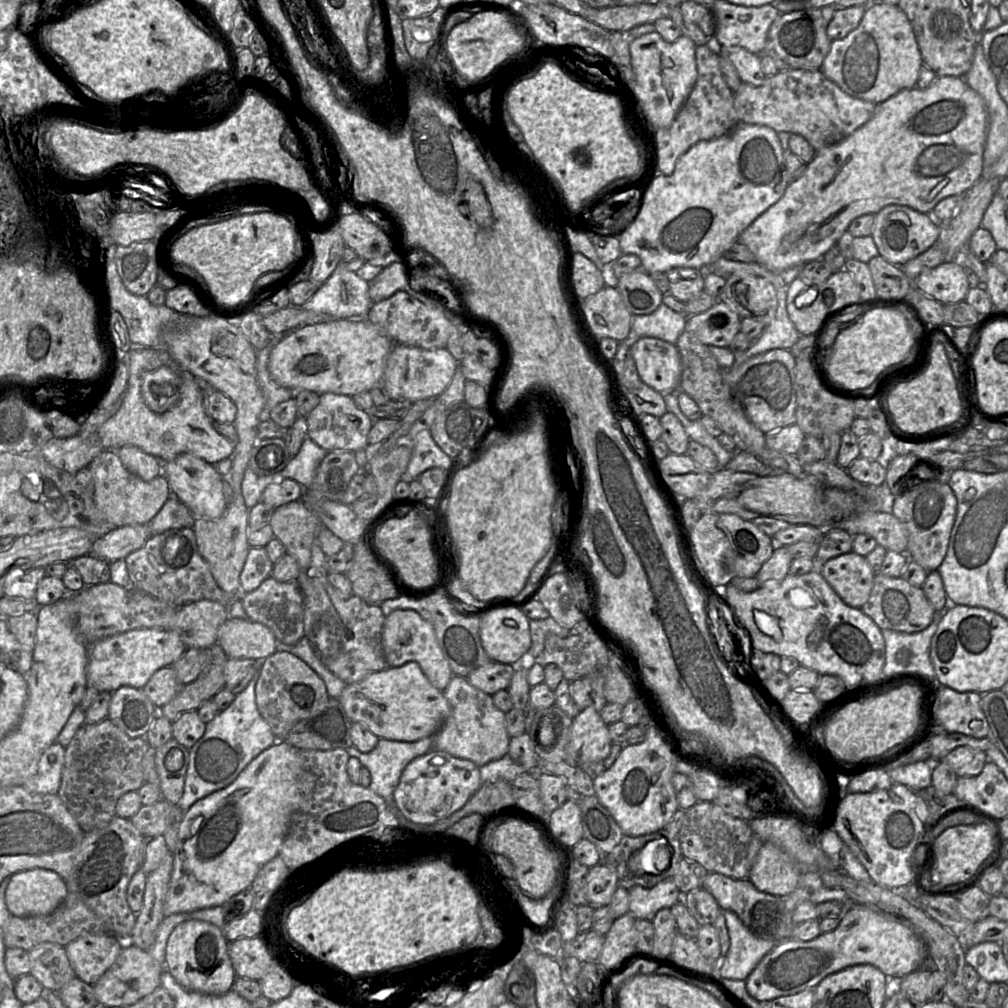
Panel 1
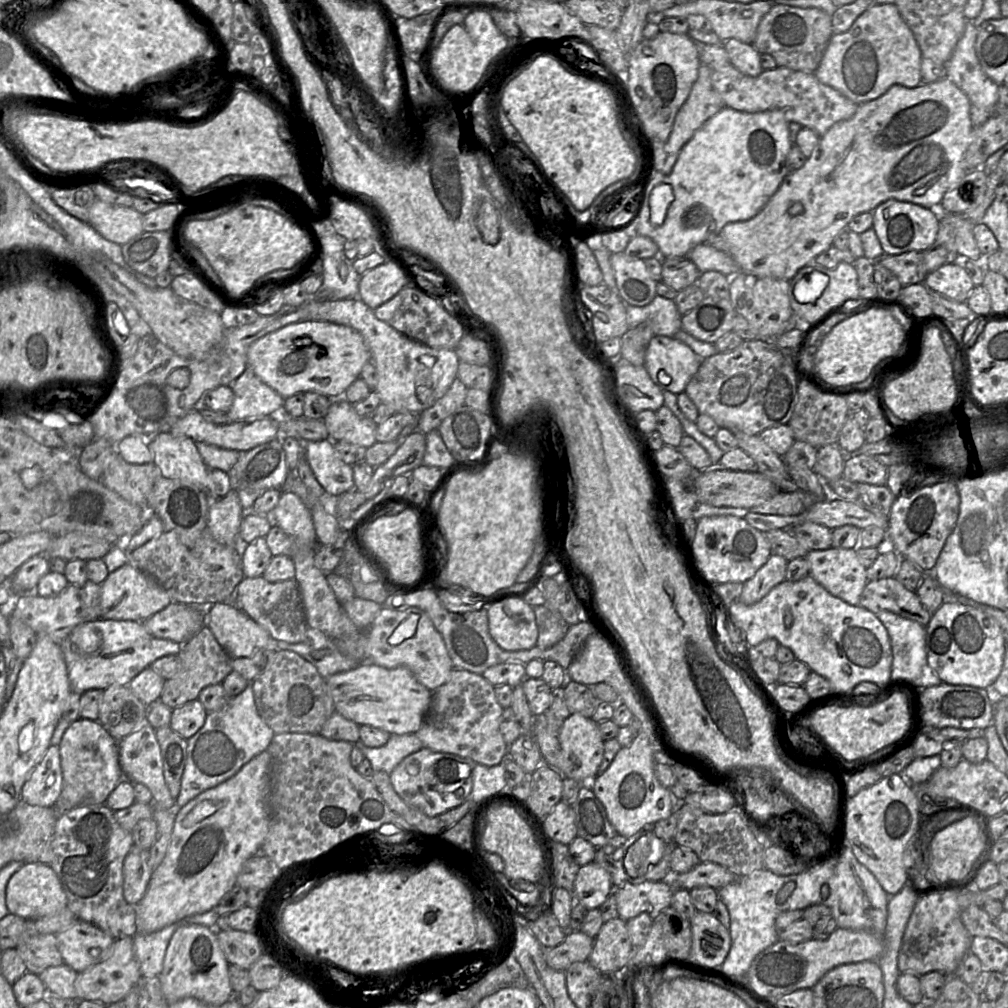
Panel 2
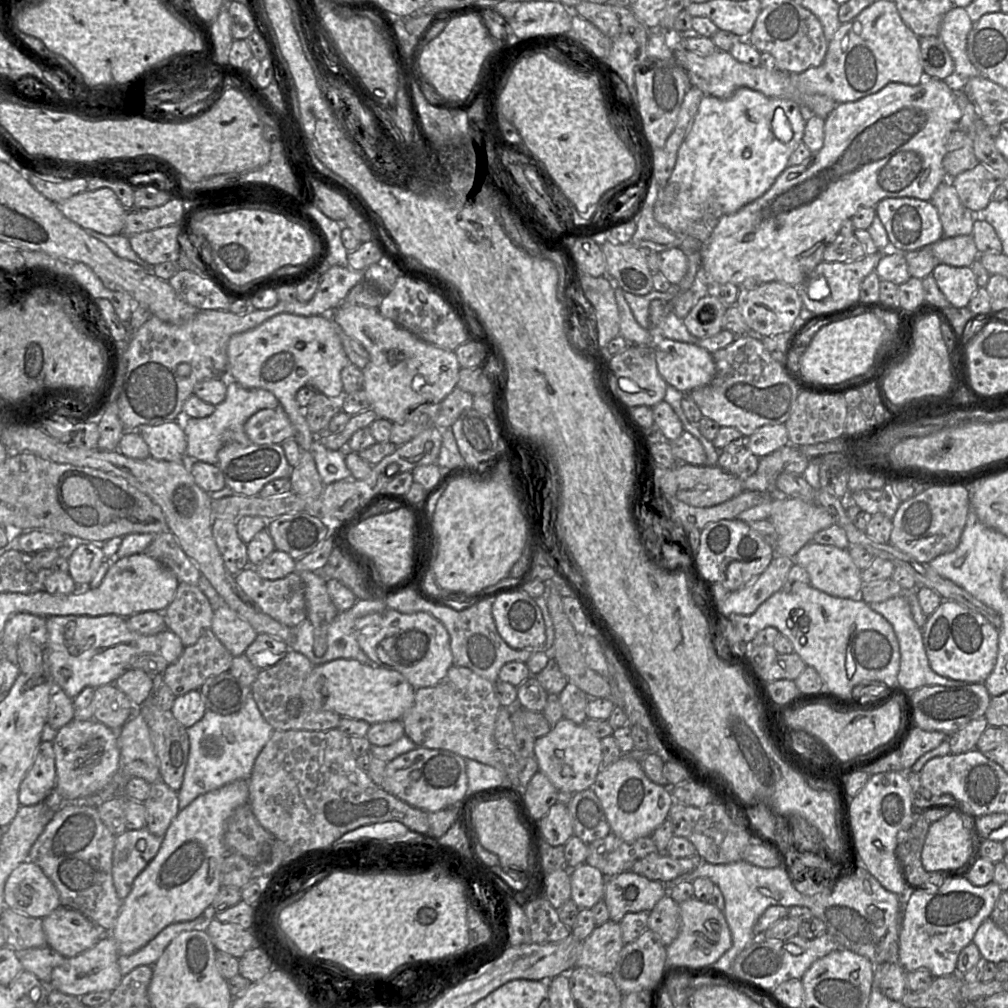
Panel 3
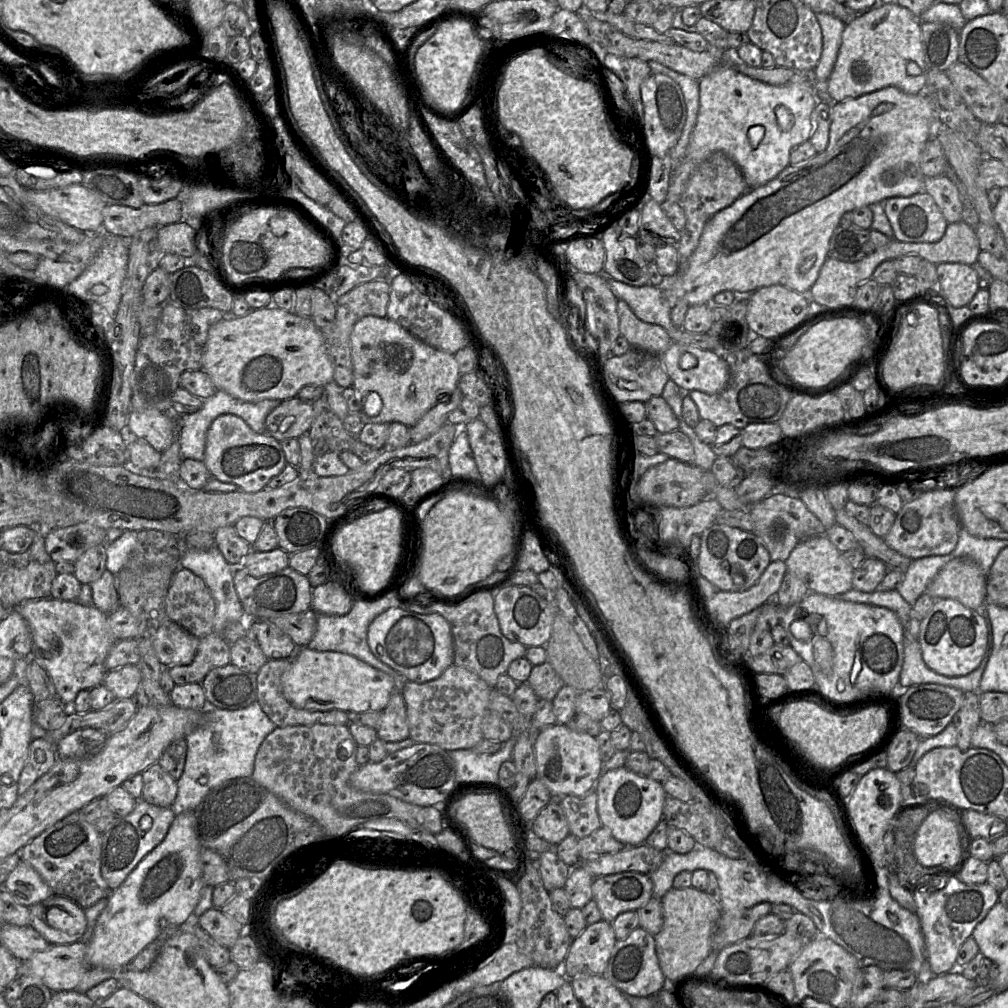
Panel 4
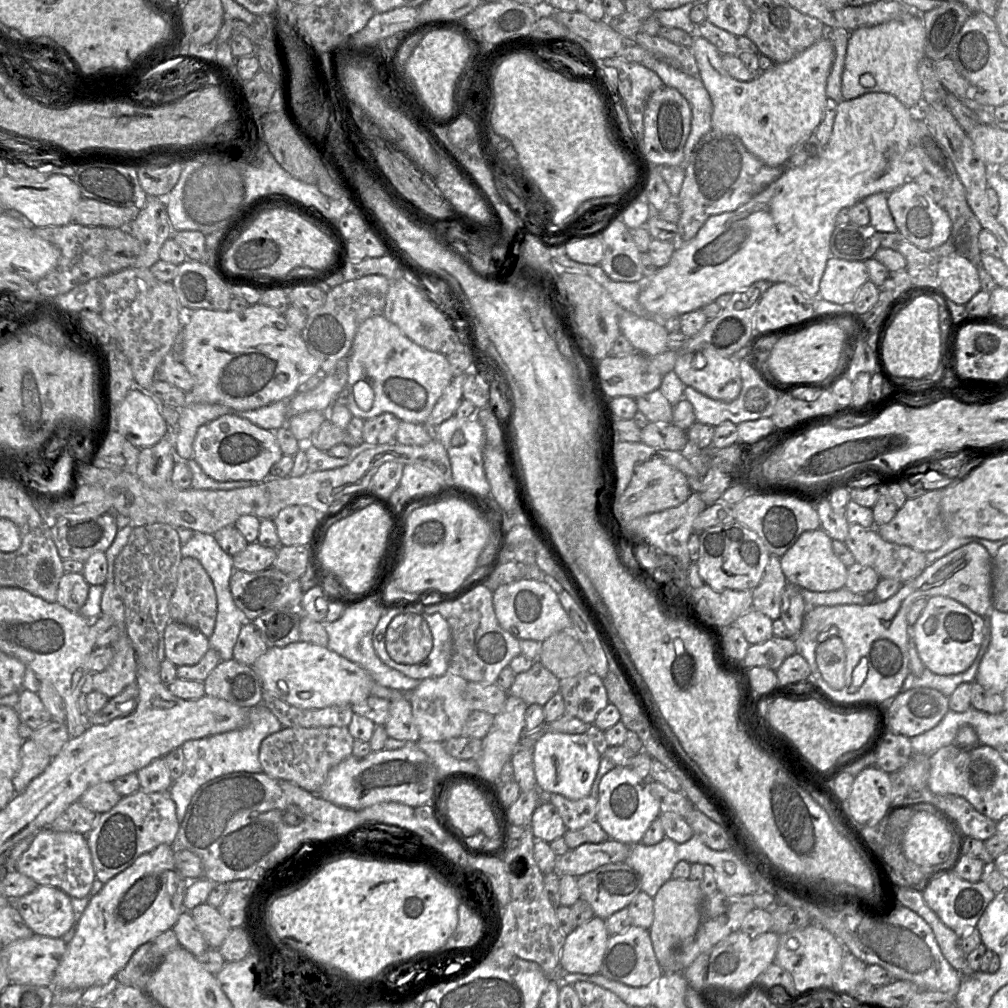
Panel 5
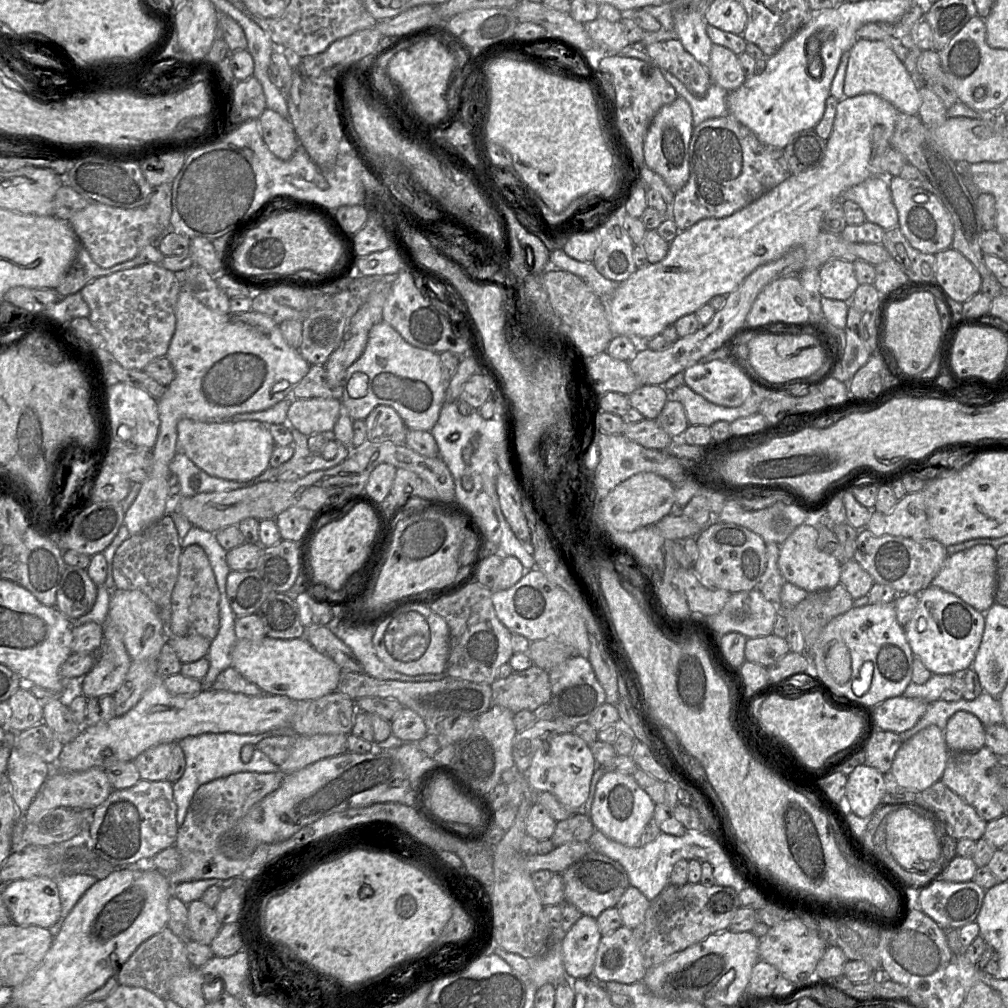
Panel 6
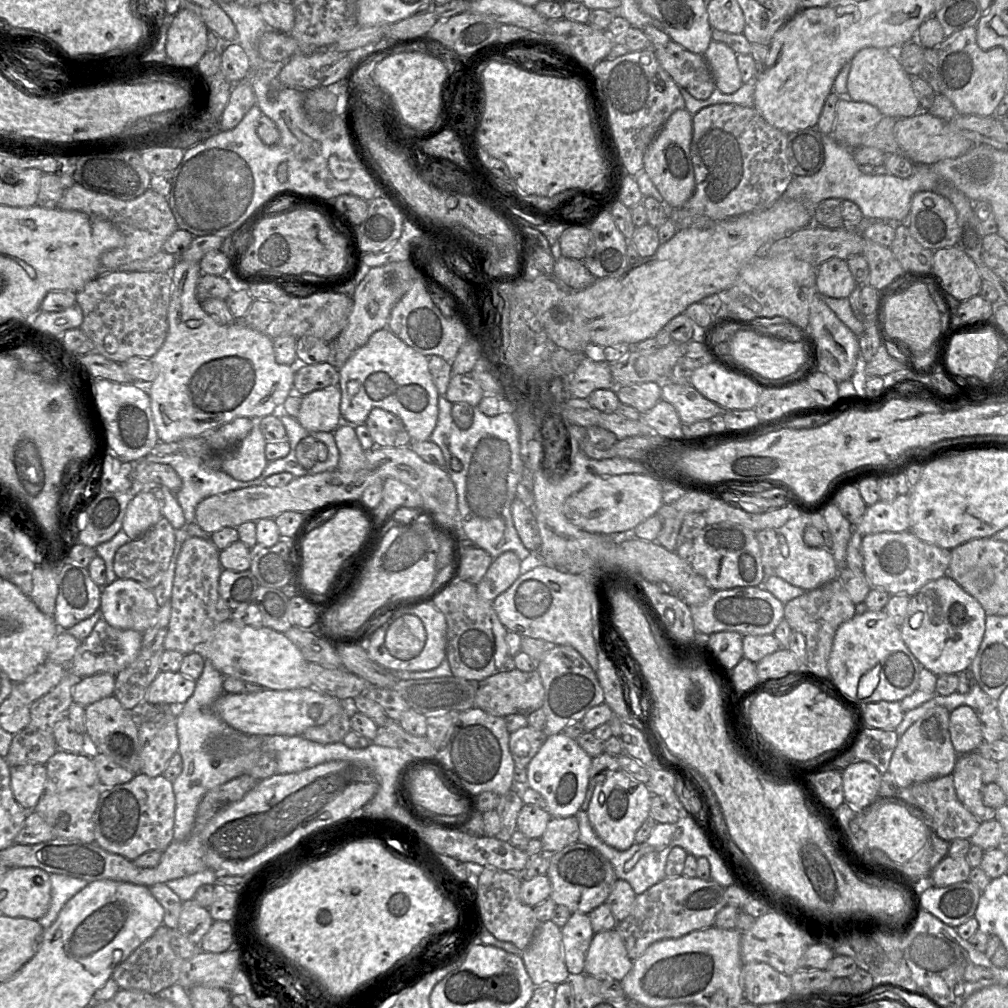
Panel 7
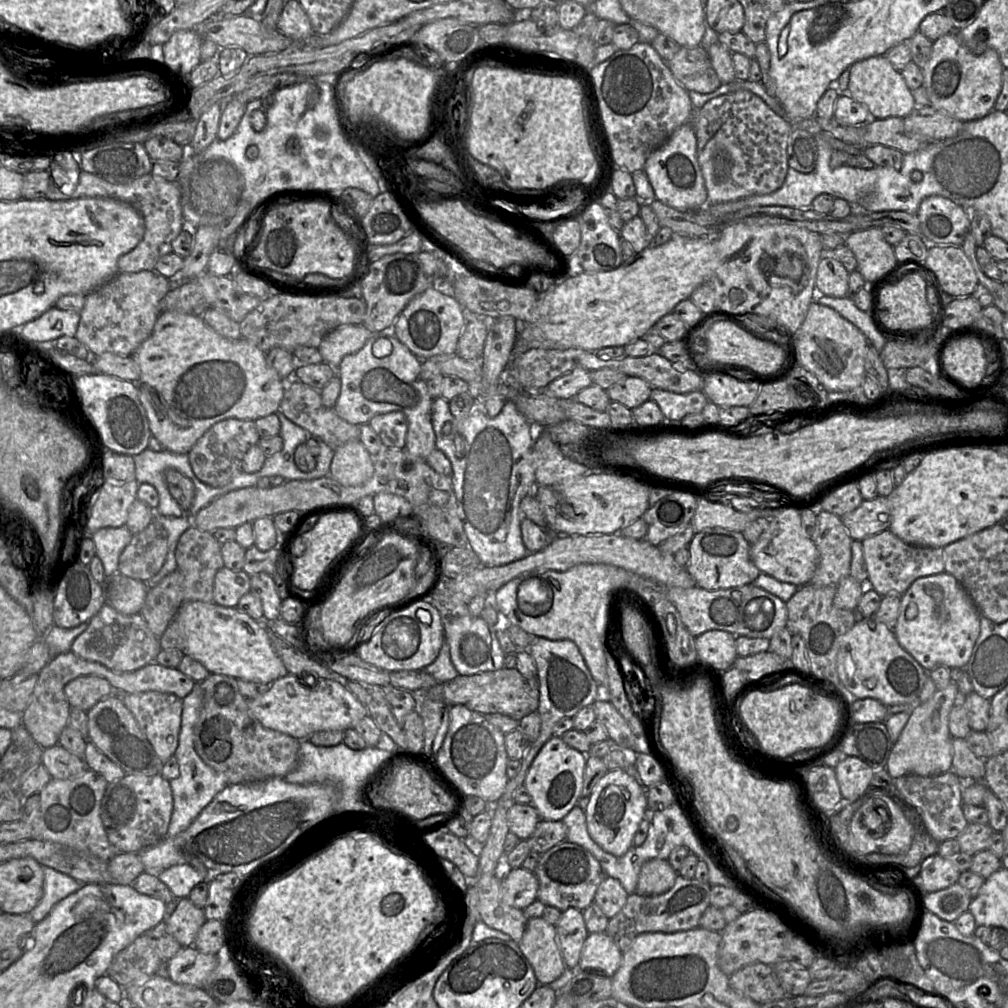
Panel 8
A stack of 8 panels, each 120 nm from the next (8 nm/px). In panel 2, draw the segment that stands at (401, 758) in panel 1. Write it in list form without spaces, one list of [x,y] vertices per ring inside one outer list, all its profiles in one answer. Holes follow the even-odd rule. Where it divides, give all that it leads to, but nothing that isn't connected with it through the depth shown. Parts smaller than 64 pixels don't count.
[[[392,734],[385,745],[376,748],[367,747],[361,741],[352,744],[363,753],[374,772],[388,774],[404,758],[424,747],[415,734]]]

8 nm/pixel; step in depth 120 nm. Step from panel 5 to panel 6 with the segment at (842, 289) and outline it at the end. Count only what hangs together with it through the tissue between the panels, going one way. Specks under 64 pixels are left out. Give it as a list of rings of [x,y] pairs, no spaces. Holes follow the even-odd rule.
[[[834,259],[819,269],[820,293],[829,299],[849,302],[859,283],[855,276],[854,262]]]

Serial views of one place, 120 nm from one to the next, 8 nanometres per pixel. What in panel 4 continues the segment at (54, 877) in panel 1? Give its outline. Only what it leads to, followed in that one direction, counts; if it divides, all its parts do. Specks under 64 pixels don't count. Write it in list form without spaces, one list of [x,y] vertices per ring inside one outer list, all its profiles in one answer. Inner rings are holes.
[[[20,861],[11,871],[5,880],[4,886],[17,903],[26,907],[53,895],[52,889],[37,871],[24,861]]]

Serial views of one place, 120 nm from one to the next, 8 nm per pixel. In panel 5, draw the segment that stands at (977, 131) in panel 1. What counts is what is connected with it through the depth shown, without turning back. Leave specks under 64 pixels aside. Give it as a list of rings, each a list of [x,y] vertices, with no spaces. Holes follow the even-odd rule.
[[[867,93],[852,100],[844,100],[838,104],[834,120],[832,135],[828,144],[824,147],[822,155],[814,163],[804,167],[787,166],[785,172],[773,183],[767,186],[759,194],[755,195],[749,202],[732,212],[710,216],[697,235],[690,241],[677,243],[669,263],[657,270],[656,274],[643,283],[639,294],[640,304],[648,311],[649,316],[658,320],[666,320],[673,316],[681,316],[685,313],[703,309],[706,305],[714,302],[723,294],[732,294],[742,290],[753,283],[764,280],[770,283],[785,282],[795,286],[804,295],[816,299],[819,295],[820,281],[824,274],[827,261],[830,257],[830,237],[836,227],[836,216],[843,208],[850,208],[857,202],[863,201],[867,196],[891,191],[901,187],[908,179],[903,156],[910,148],[910,136],[914,133],[914,118],[920,111],[912,111],[901,103],[896,97],[888,93]]]

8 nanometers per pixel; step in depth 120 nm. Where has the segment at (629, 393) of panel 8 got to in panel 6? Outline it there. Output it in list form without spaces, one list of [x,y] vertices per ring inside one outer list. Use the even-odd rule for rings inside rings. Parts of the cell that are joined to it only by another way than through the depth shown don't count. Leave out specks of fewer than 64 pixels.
[[[641,385],[628,396],[630,407],[640,412],[644,418],[655,420],[670,399],[668,392],[661,385]]]

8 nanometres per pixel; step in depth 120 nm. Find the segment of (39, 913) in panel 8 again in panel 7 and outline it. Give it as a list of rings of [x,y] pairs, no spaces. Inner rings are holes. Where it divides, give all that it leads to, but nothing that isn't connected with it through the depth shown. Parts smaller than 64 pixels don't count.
[[[50,874],[50,881],[50,907],[48,912],[42,918],[37,920],[43,929],[49,928],[57,919],[64,905],[88,884],[86,880],[59,874]]]

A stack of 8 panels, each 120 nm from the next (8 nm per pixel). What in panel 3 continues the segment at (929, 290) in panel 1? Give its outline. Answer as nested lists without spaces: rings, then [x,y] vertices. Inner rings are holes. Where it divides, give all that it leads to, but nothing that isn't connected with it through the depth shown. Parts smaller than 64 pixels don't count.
[[[938,264],[932,275],[940,291],[953,307],[967,307],[979,288],[971,267]]]

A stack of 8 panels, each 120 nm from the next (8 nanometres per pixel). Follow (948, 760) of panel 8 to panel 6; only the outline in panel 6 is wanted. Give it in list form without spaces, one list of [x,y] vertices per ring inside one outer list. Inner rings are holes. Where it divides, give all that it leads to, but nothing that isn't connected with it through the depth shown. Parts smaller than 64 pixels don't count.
[[[930,725],[903,742],[895,754],[890,773],[901,787],[908,791],[922,792],[941,780],[949,753],[944,731],[936,725]]]

